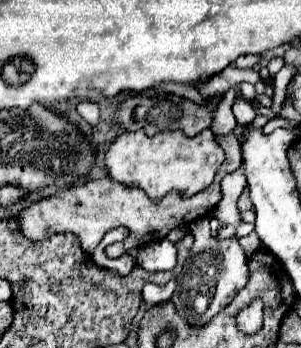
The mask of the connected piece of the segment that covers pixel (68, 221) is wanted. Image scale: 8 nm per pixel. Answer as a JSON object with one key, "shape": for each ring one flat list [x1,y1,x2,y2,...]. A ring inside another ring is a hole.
{"shape":[[236,133,214,135,214,139,224,149,226,159,220,165,220,169,214,177,214,183,210,187,206,187,204,191,192,195,192,197,184,199,176,191,172,191,162,201,154,201,146,193,142,193,142,189,138,189,138,187,128,187,128,185,122,185,122,183,118,183,110,177,104,177,104,179,98,179,98,181,86,181,84,185,64,189,64,191,56,193,54,197,42,199,42,201,34,203,32,207,24,209,18,215,18,221,22,225,22,233,26,233,26,237,38,241,38,239,52,237,54,233,72,231,82,241,82,249,86,249,86,253,92,253,110,229,124,225,124,227,130,229,129,237,125,241,114,243,105,249,108,257,112,259,120,257,122,253,127,252,132,247,164,239,170,229,180,227,180,225,186,227,192,221,210,213,222,199,222,193,220,193,222,177,228,175,228,173,234,173,242,165,240,149,238,149,238,143,236,143]]}

